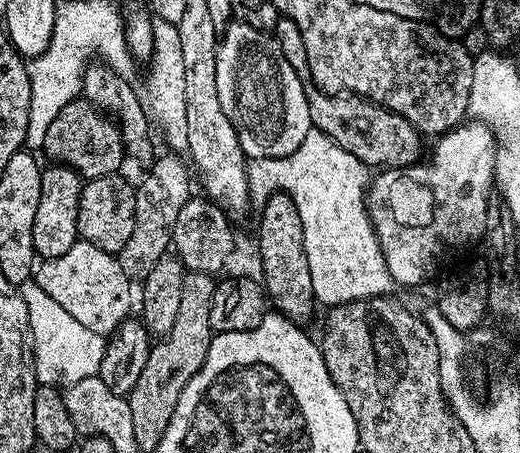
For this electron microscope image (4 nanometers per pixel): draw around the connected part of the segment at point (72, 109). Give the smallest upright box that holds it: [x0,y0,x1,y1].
[41,100,125,180]

